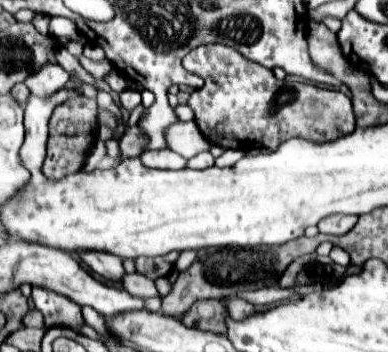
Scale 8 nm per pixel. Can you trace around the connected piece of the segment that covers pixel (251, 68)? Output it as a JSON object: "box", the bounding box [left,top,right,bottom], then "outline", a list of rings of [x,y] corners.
{"box":[183,43,355,151],"outline":[[[223,43],[193,49],[183,59],[183,65],[205,81],[201,89],[191,93],[187,105],[193,109],[201,133],[213,145],[243,151],[267,147],[275,151],[289,137],[333,141],[355,129],[351,99],[341,91],[301,81],[279,81],[273,71],[245,59]]]}

